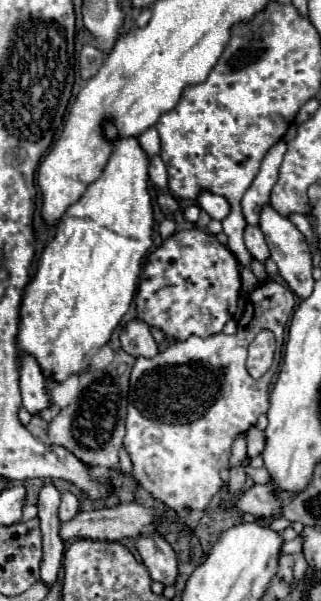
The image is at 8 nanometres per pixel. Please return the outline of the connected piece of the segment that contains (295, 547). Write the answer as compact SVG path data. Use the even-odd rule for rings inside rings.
M298 535L295 539L285 542L281 549L281 555L283 554L292 554L294 559L297 559L297 556L302 551L303 539Z

